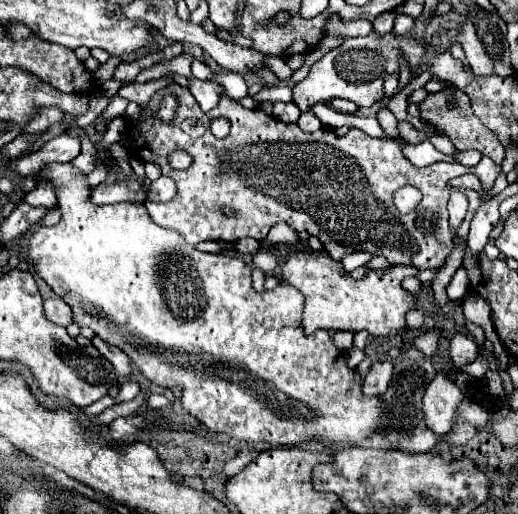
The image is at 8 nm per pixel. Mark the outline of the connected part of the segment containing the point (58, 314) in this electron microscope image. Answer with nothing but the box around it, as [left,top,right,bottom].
[43,297,73,327]

